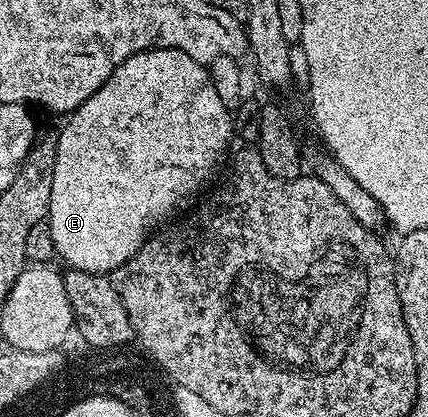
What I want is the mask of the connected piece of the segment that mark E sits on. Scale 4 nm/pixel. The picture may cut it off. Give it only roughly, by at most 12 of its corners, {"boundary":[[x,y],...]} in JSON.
{"boundary":[[152,47],[57,132],[48,222],[112,273],[213,177],[236,123]]}

